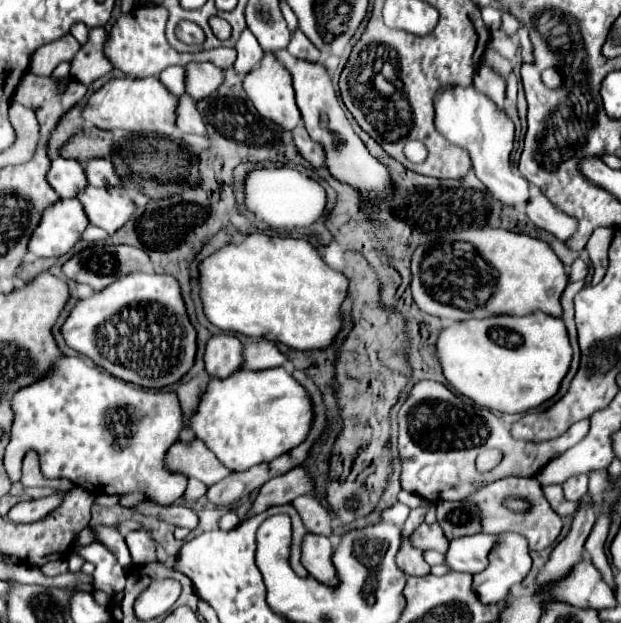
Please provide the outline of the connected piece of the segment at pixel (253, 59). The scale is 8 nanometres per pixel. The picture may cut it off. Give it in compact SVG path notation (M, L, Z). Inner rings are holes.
M245 29L241 33L235 49L237 49L235 69L237 69L239 75L247 75L261 61L261 57L263 57L263 49L261 49L261 45L257 43L255 35L249 29Z

